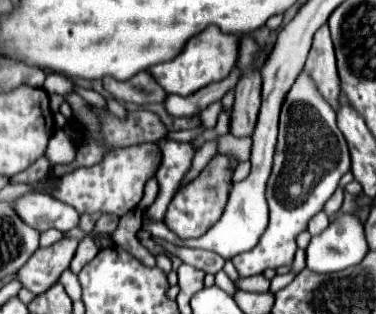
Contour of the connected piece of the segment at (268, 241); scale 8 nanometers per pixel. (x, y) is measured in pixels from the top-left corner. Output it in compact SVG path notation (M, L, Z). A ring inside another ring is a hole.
M302 71L282 103L280 135L266 189L270 223L252 251L240 253L232 259L240 277L264 273L268 267L290 265L298 249L296 237L308 229L308 221L324 207L328 197L336 191L340 177L348 171L350 153L342 131L336 127L336 111L322 97L312 77Z

